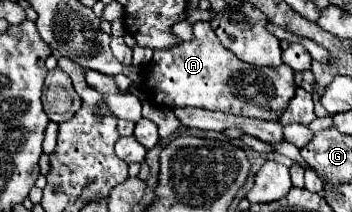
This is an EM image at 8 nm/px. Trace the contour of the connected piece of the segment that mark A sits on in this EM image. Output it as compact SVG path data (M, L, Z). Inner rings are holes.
M209 23L193 25L195 39L177 47L155 51L145 73L145 91L151 103L159 107L199 107L251 119L277 121L295 95L293 69L247 65L227 51Z

